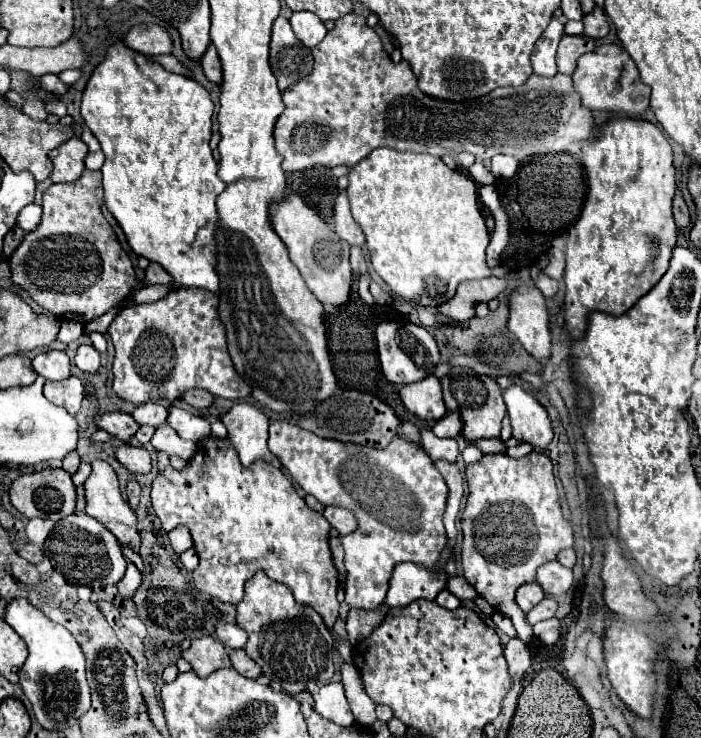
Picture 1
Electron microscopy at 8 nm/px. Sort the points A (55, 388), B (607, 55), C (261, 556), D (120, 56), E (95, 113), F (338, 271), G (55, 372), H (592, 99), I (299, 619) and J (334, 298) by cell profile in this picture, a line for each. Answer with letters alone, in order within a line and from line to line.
A
B H
C
D E
F J
G
I

